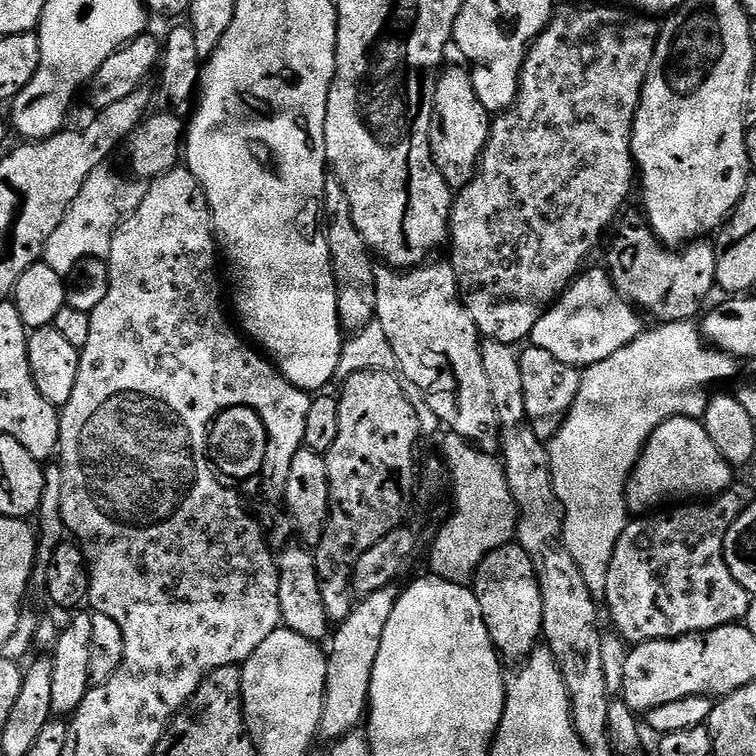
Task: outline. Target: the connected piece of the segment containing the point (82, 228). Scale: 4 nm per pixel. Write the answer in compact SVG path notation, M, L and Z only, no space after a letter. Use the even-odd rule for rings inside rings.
M101 166L92 171L82 190L78 190L78 198L74 198L70 210L66 210L58 230L50 234L50 242L46 242L42 260L50 266L50 270L54 270L54 274L67 278L83 260L108 257L114 234L130 213L138 210L145 189L135 179L127 180L108 167Z

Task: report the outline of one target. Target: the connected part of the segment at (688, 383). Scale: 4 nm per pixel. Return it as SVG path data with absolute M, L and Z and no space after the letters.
M683 320L669 324L657 323L652 327L634 338L630 346L622 346L618 354L610 354L610 358L589 365L581 373L578 398L558 434L554 434L546 444L556 499L564 517L564 543L571 557L578 562L592 595L597 598L603 597L606 590L606 574L614 546L618 546L618 538L622 538L622 530L626 530L630 522L626 490L644 443L650 434L654 434L654 430L658 430L658 426L662 426L662 422L670 418L685 416L691 420L700 420L708 409L710 393L713 391L711 388L719 380L728 380L732 375L737 375L737 357L709 346L699 323Z

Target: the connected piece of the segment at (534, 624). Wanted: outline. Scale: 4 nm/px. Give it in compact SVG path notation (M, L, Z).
M515 542L503 544L501 548L494 550L478 566L474 577L474 591L478 606L482 606L482 618L486 622L492 645L501 657L508 659L509 656L515 662L520 662L531 656L542 636L542 590L538 586L536 571L526 550L522 550Z

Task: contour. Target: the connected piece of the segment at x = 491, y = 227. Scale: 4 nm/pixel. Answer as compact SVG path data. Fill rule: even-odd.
M568 4L565 8L555 9L552 21L525 51L524 65L520 71L520 89L516 91L515 102L491 121L488 141L484 153L480 155L480 164L474 178L455 193L450 221L450 263L456 275L456 285L460 287L460 298L470 318L474 318L476 328L484 340L501 340L503 344L515 345L516 340L527 341L531 337L538 318L542 318L557 299L564 295L577 273L589 263L588 255L599 246L604 231L608 227L609 231L617 223L625 207L623 204L632 192L632 184L634 188L632 123L640 105L640 91L644 89L648 68L652 65L661 25L655 24L651 15L621 8L583 8L580 4Z

